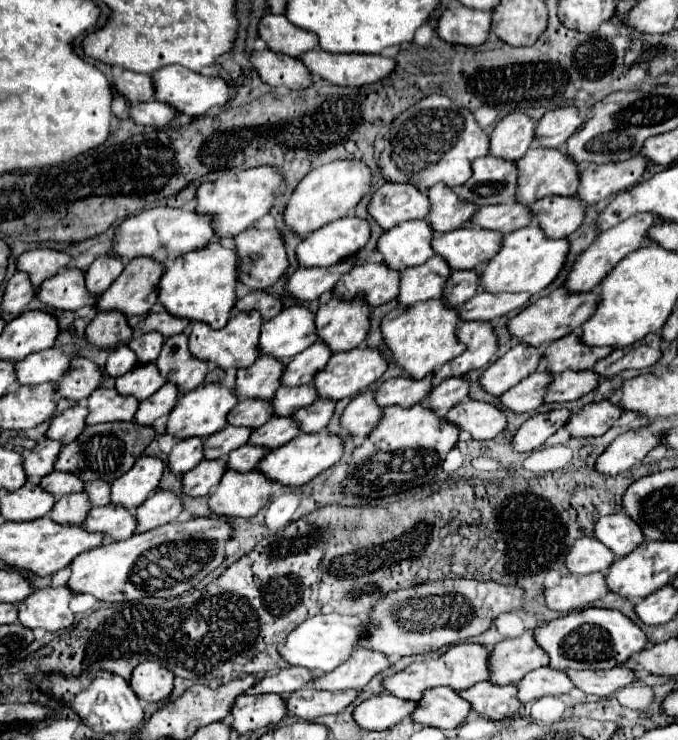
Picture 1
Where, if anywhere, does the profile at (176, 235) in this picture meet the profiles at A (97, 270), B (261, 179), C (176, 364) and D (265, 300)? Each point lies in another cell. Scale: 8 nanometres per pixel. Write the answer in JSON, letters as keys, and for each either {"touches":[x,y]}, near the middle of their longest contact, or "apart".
{"A":{"touches":[118,256]},"B":{"touches":[212,221]},"C":"apart","D":"apart"}

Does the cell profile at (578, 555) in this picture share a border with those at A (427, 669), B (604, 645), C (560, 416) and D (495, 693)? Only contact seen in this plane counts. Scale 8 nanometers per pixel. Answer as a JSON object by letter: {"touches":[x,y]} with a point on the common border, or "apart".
{"A":"apart","B":"apart","C":"apart","D":"apart"}

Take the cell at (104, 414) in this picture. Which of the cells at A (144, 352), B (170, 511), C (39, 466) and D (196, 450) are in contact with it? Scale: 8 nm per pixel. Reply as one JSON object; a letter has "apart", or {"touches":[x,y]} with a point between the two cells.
{"A":"apart","B":"apart","C":"apart","D":"apart"}

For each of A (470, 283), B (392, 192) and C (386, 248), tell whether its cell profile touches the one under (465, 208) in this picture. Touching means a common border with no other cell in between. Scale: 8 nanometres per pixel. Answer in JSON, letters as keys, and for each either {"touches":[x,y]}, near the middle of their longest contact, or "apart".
{"A":"apart","B":{"touches":[429,205]},"C":{"touches":[431,226]}}

